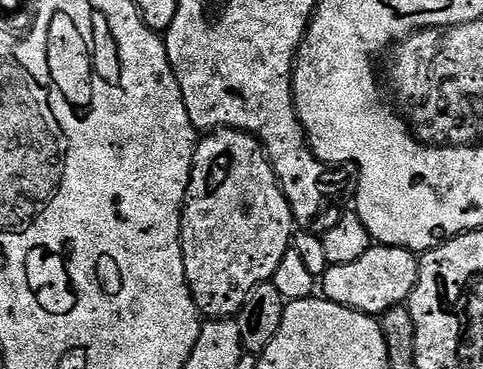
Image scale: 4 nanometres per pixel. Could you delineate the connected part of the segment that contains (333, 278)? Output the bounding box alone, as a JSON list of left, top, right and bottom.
[322,245,420,317]

